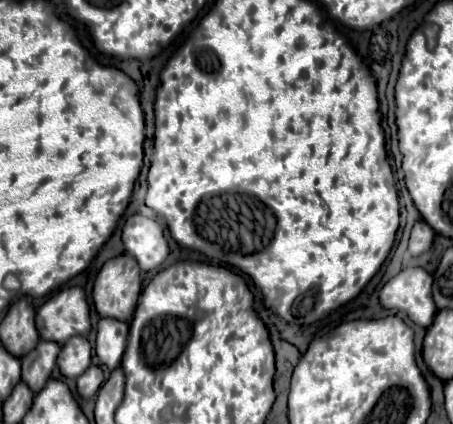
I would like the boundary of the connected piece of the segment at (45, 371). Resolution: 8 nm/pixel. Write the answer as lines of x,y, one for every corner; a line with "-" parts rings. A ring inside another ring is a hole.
44,339
38,341
38,345
20,359
22,363
22,381
28,383
28,387
38,393
44,383
48,381
54,365
56,365
56,355
60,351
58,343
48,343

